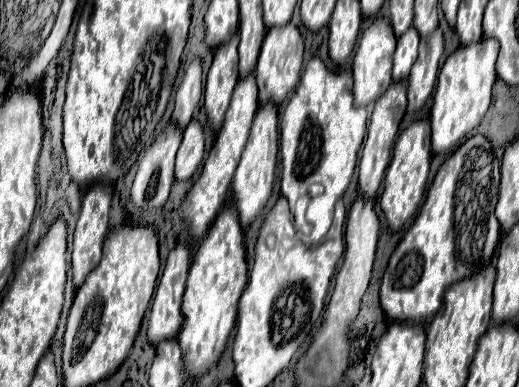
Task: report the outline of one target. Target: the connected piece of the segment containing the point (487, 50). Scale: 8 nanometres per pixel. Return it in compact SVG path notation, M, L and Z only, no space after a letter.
M483 38L475 44L461 46L453 52L437 76L437 88L431 106L431 148L435 154L453 150L473 128L479 126L491 104L491 88L495 82L495 60L499 44L493 38Z

